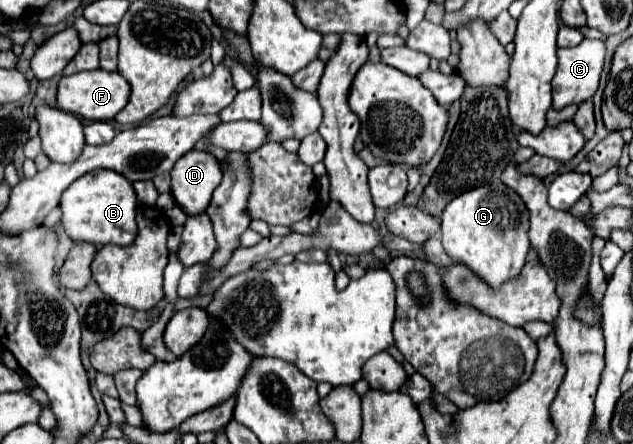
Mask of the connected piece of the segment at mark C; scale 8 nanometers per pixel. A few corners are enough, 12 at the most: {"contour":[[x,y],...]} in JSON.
{"contour":[[604,42],[558,50],[552,108],[586,102],[598,90]]}

